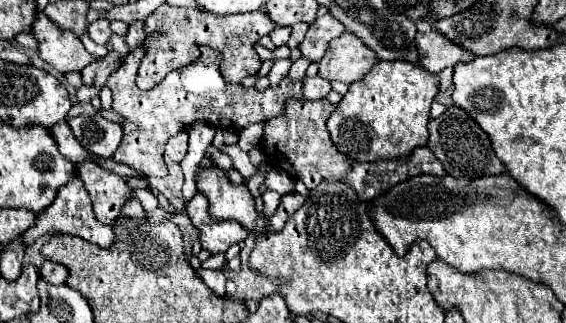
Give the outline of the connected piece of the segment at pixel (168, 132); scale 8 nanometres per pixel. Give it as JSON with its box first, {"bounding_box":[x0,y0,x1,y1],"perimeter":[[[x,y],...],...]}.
{"bounding_box":[106,45,302,177],"perimeter":[[[146,45],[136,47],[126,57],[124,65],[110,75],[106,85],[110,87],[114,97],[114,113],[124,117],[122,123],[124,139],[116,149],[114,157],[124,165],[132,165],[136,173],[144,173],[146,177],[164,177],[168,173],[162,161],[164,145],[172,135],[188,131],[194,121],[204,119],[212,127],[240,131],[250,123],[266,121],[272,119],[274,115],[280,115],[286,99],[290,97],[302,99],[302,81],[292,81],[290,77],[284,77],[276,87],[268,87],[264,91],[258,91],[254,87],[228,85],[220,73],[220,61],[222,61],[220,53],[208,49],[206,45],[200,47],[198,61],[194,61],[184,69],[172,71],[156,87],[140,91],[140,87],[136,85],[136,71],[140,67],[140,61],[144,59],[144,53]]]}

